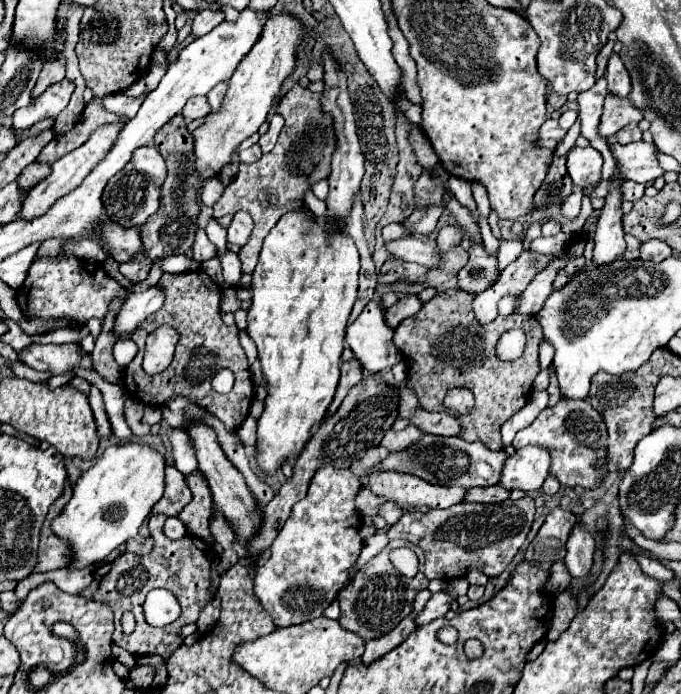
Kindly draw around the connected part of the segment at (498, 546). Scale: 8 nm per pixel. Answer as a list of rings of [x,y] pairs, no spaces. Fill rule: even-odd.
[[[530,495],[518,499],[518,501],[504,501],[496,505],[480,505],[480,503],[458,503],[448,509],[430,509],[428,513],[422,511],[404,511],[404,515],[398,519],[398,523],[390,525],[386,529],[388,539],[404,539],[414,545],[418,545],[424,551],[426,563],[424,563],[424,575],[428,579],[456,579],[464,577],[472,569],[478,569],[480,573],[488,577],[498,577],[514,559],[522,543],[526,541],[526,535],[534,521],[534,499]]]

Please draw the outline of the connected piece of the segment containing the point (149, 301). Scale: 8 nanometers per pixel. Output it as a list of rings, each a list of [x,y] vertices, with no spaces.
[[[152,287],[148,291],[142,291],[142,293],[130,293],[130,297],[120,307],[120,311],[116,315],[116,321],[114,321],[114,327],[112,327],[112,335],[116,337],[116,341],[130,339],[130,335],[162,303],[164,303],[164,293],[156,287]]]

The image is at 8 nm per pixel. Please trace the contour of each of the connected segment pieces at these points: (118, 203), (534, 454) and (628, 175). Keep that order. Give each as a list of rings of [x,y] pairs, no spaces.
[[[140,147],[134,151],[132,159],[126,163],[122,171],[118,171],[104,189],[102,203],[106,209],[106,215],[116,221],[122,227],[140,227],[144,221],[158,211],[160,205],[160,189],[166,179],[166,165],[156,147]]]
[[[524,447],[518,449],[512,457],[506,459],[500,485],[508,491],[522,489],[526,493],[534,493],[542,487],[548,477],[548,451],[544,447]]]
[[[638,141],[638,143],[610,143],[610,151],[618,163],[620,179],[624,181],[636,181],[636,183],[648,183],[654,181],[664,173],[664,169],[658,165],[658,159],[654,155],[656,147],[654,143]]]

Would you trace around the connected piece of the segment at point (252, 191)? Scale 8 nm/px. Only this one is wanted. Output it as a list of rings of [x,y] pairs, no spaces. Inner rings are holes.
[[[294,85],[290,89],[290,93],[286,93],[282,97],[282,101],[278,103],[278,113],[286,119],[286,125],[280,131],[280,137],[278,137],[274,149],[270,153],[262,155],[252,165],[240,163],[236,179],[226,187],[224,195],[213,206],[214,218],[234,214],[237,211],[246,211],[254,219],[252,235],[238,253],[244,273],[254,271],[264,237],[270,233],[270,229],[276,225],[276,221],[284,213],[304,211],[314,217],[314,213],[304,205],[304,193],[310,191],[314,183],[328,179],[332,151],[336,149],[336,133],[332,127],[334,121],[328,113],[324,113],[320,97],[322,97],[322,93],[312,93],[310,89],[304,89],[300,85]],[[288,155],[302,155],[300,163],[292,165],[288,161]]]

